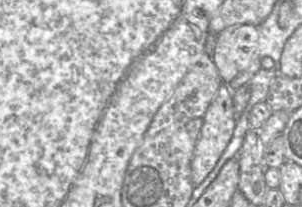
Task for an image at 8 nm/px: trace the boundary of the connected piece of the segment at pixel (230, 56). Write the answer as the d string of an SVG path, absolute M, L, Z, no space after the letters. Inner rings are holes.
M234 25L214 35L211 58L223 83L229 83L250 64L258 42L258 26Z

